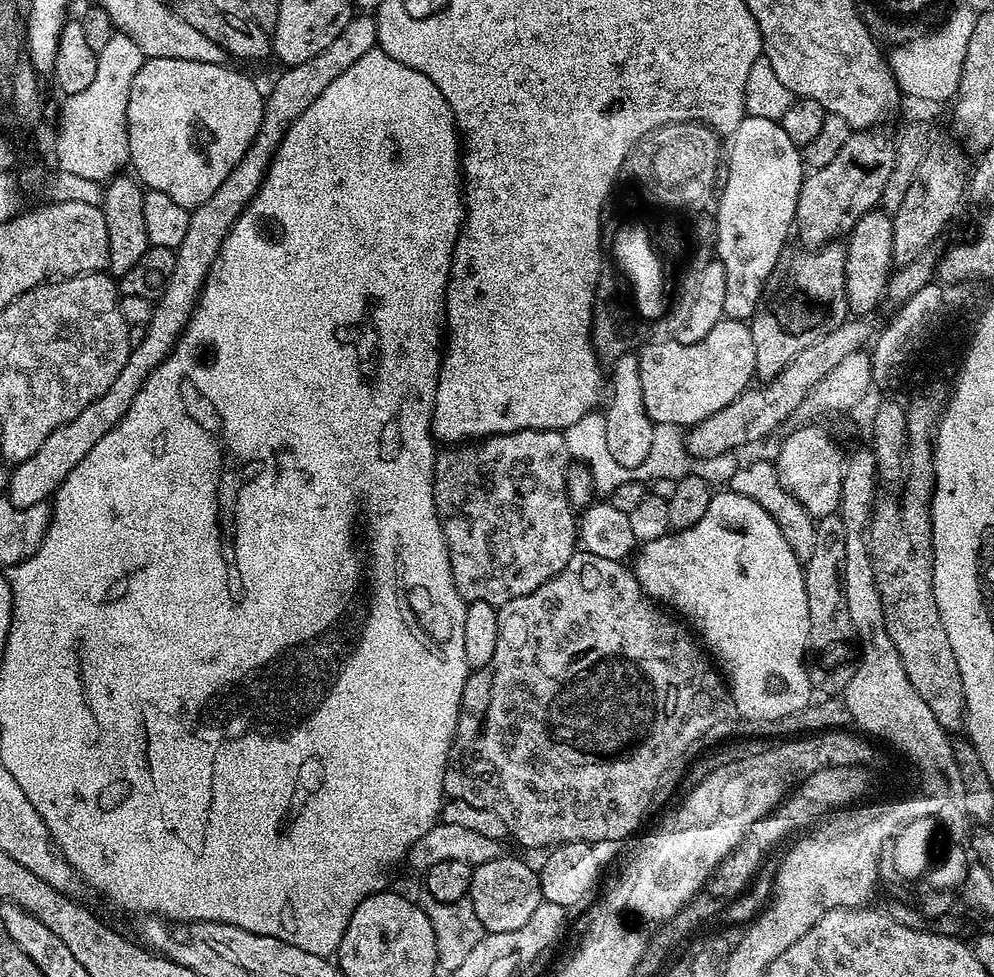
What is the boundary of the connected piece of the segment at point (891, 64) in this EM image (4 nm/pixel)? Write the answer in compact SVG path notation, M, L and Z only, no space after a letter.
M952 10L942 24L925 31L925 36L917 35L907 44L893 47L887 53L886 59L888 67L892 69L892 77L896 79L896 85L900 87L900 91L905 97L913 96L916 100L933 100L936 104L942 103L943 100L951 101L955 97L958 90L958 81L960 81L962 62L966 58L966 46L970 46L970 34L974 34L977 17L975 11L963 11Z

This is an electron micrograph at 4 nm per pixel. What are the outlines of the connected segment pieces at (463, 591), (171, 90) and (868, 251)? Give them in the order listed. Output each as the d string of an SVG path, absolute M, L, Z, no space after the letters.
M518 431L509 435L490 436L479 442L468 442L463 446L448 446L436 457L436 479L432 486L436 513L439 514L443 526L444 541L447 544L448 557L451 564L451 576L454 578L455 589L465 603L482 601L497 608L514 598L525 597L556 576L565 568L578 546L578 522L573 504L567 495L566 474L571 465L572 457L566 446L563 433L554 431Z
M182 58L145 59L142 70L130 82L128 119L128 158L135 179L145 189L170 194L186 209L202 206L226 182L230 170L251 146L264 117L265 93L248 76L228 64L186 62Z
M883 210L867 212L846 236L846 298L852 314L872 314L876 303L885 299L889 275L893 271L892 243L894 230L892 216Z

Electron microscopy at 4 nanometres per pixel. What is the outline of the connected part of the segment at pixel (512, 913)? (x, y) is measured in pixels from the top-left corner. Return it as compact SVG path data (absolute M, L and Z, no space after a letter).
M498 855L490 862L482 862L473 867L467 899L472 902L474 913L478 914L478 919L484 927L485 933L518 930L518 926L523 926L529 920L530 914L534 914L534 910L538 910L542 899L537 869L531 868L526 861L519 860L516 856Z

